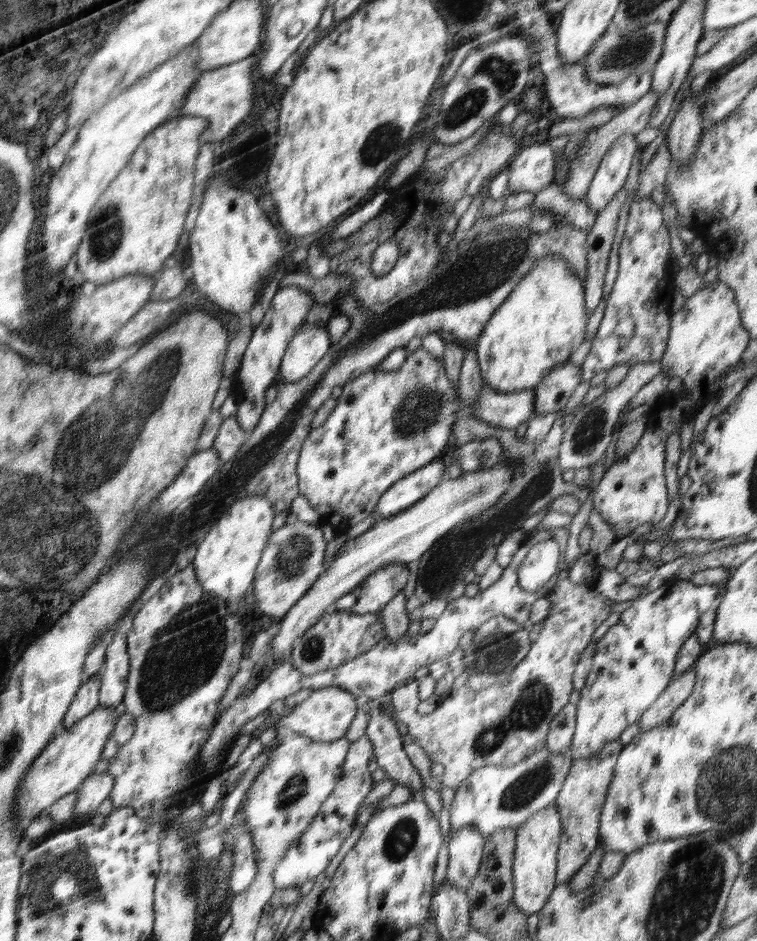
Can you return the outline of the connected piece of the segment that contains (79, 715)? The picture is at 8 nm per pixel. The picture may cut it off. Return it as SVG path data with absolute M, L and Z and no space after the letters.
M101 672L93 674L93 677L84 682L75 695L74 702L71 703L70 710L63 720L64 729L70 729L76 722L82 720L84 716L91 714L99 707L99 688L101 685Z

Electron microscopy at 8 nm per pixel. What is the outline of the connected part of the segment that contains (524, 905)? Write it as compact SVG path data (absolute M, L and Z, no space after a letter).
M556 803L549 804L516 828L513 854L513 903L526 915L537 913L557 885L557 851L562 836L561 818Z

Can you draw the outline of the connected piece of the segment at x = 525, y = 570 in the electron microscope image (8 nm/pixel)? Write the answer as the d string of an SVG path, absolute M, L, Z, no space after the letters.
M558 539L543 540L532 546L516 570L518 586L528 593L540 590L559 569L560 556Z

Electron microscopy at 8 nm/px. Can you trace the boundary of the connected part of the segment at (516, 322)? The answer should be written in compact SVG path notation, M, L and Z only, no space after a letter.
M549 254L537 260L537 264L521 278L518 286L501 304L485 324L476 345L476 358L483 383L504 394L534 389L554 368L569 363L569 358L584 340L588 320L585 309L585 287L582 279L571 272L567 262L559 254Z

